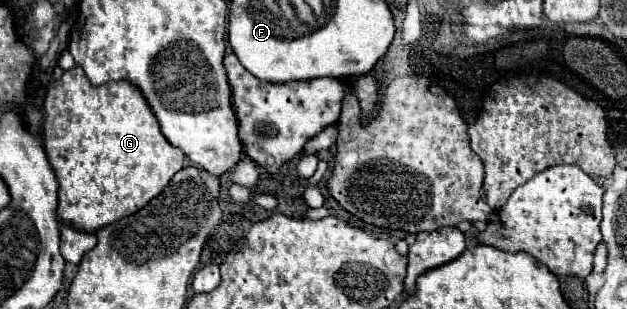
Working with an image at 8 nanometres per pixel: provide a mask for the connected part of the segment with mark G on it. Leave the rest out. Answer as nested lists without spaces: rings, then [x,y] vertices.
[[[76,65],[48,89],[44,113],[46,153],[60,183],[56,215],[78,231],[96,233],[136,213],[184,167],[184,153],[162,137],[146,99],[126,81],[92,89],[82,67]]]

